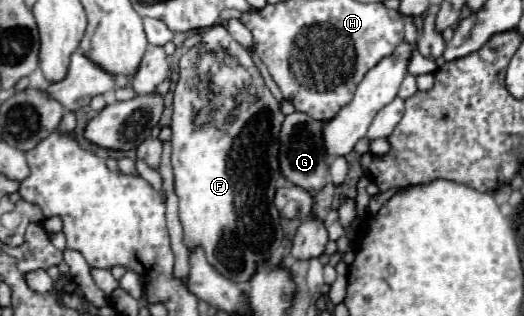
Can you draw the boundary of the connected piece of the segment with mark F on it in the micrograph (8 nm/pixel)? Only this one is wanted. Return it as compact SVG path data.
M221 24L207 28L207 32L203 32L205 42L193 46L191 50L187 50L187 54L179 60L179 82L175 88L175 98L173 98L173 122L171 122L171 144L173 144L173 156L171 156L171 164L173 164L173 174L175 174L175 194L179 196L179 220L183 226L183 242L187 246L189 252L193 252L195 248L203 248L207 262L217 268L223 276L231 278L233 282L239 284L247 284L253 274L257 272L259 264L263 264L265 260L271 258L275 248L281 248L283 244L283 226L281 226L281 218L279 212L275 208L275 190L277 190L277 178L281 178L279 172L279 132L281 132L281 124L285 120L285 114L279 110L279 100L269 92L269 88L263 82L263 76L259 72L259 68L255 66L255 62L251 60L251 54L247 48L241 48L241 44L237 44L233 40L233 36L229 34L229 30Z

